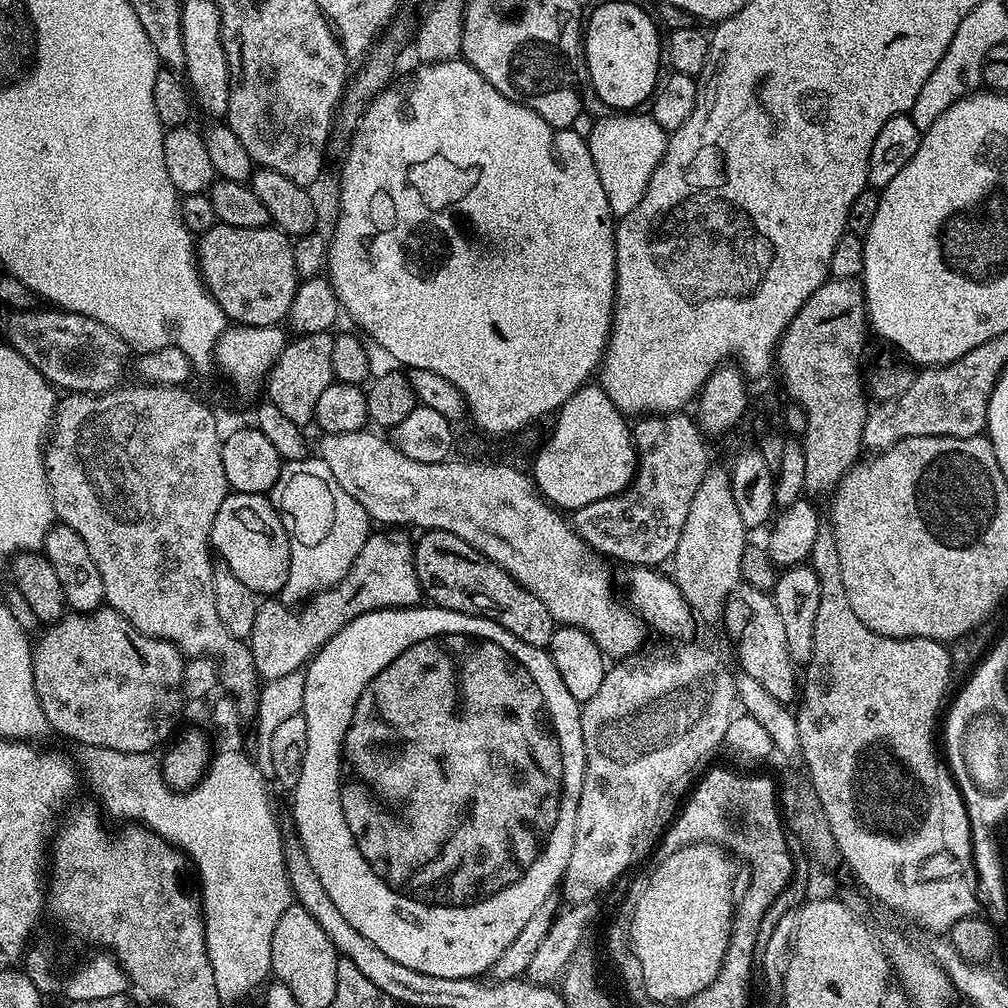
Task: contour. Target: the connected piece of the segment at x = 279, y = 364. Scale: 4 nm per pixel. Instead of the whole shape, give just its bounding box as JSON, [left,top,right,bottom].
[267,331,334,426]

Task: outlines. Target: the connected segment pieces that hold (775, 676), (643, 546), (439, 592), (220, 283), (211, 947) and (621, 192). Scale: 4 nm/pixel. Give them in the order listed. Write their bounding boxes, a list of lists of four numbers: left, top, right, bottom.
[[722,583,798,703],[574,412,710,566],[414,530,554,650],[196,223,298,327],[78,745,294,1006],[587,112,669,218]]

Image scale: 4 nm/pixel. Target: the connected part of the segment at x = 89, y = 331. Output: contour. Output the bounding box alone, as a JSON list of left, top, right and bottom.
[4,308,130,395]

